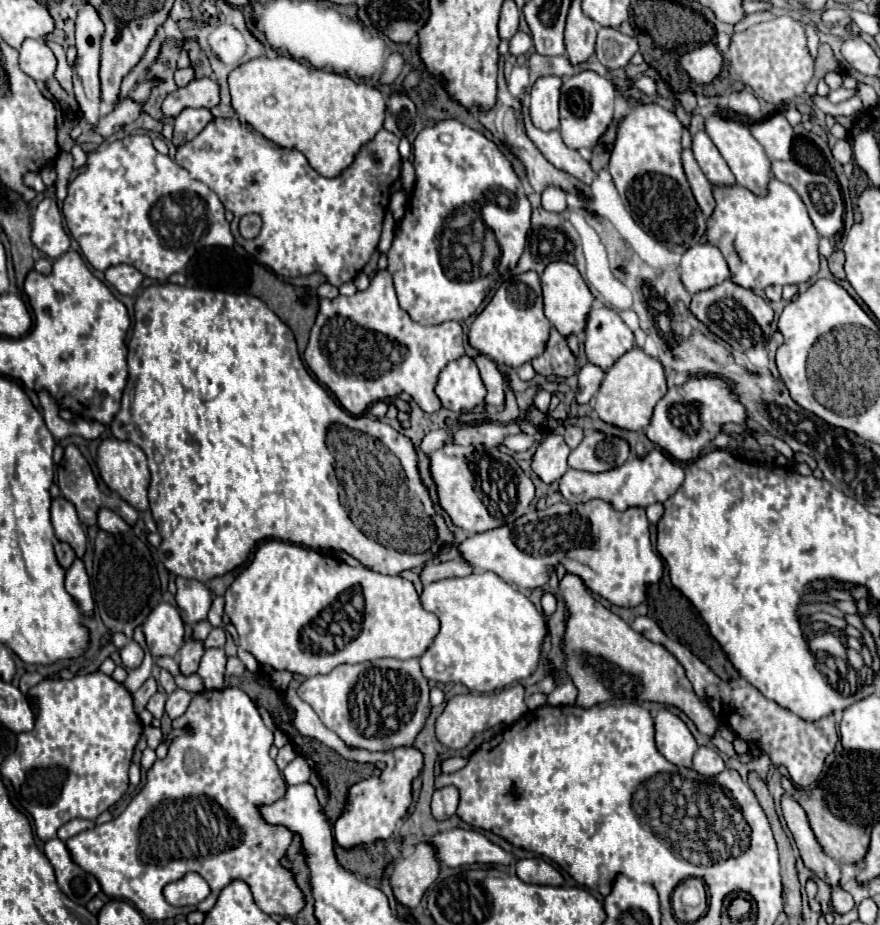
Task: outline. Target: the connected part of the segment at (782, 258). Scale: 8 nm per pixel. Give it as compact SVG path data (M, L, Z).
M770 178L766 196L756 196L744 186L712 186L716 208L706 220L706 238L718 246L728 262L730 280L742 288L762 292L772 284L802 284L818 272L818 232L798 192Z

